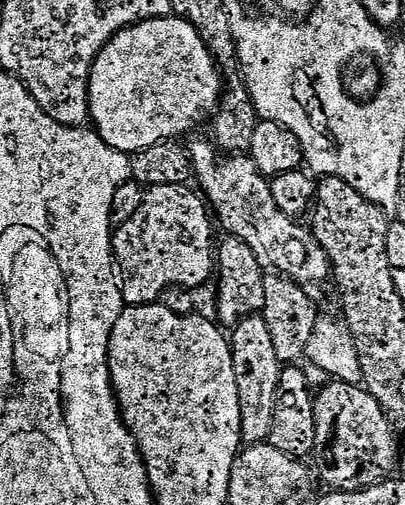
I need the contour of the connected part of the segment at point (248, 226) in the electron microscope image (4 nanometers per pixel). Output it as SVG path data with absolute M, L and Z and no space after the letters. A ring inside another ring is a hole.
M210 141L207 142L192 145L190 151L194 177L197 182L199 178L203 185L202 193L213 203L214 217L223 221L230 237L245 240L245 244L253 248L253 256L257 256L264 271L290 278L306 290L311 298L322 299L322 286L326 282L328 284L332 277L330 260L323 245L315 239L308 227L306 230L303 224L285 216L285 212L281 212L281 208L273 204L270 181L260 174L251 161L243 156L235 156L230 160L223 160L227 162L215 162L216 147Z

